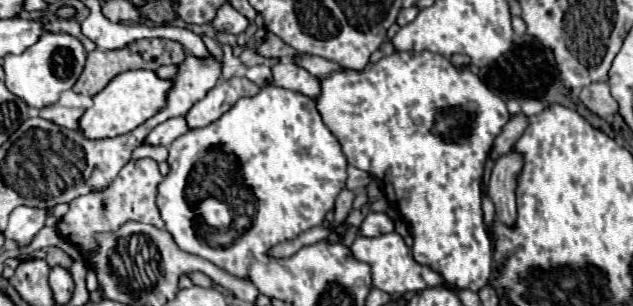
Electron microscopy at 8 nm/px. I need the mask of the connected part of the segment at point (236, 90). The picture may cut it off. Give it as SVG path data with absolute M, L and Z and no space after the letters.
M238 76L216 84L206 94L206 98L202 98L200 102L196 102L188 110L188 114L184 116L186 122L188 122L188 128L208 126L210 122L218 120L238 98L256 96L258 92L260 92L260 88L254 82L250 82L248 78L238 78Z

